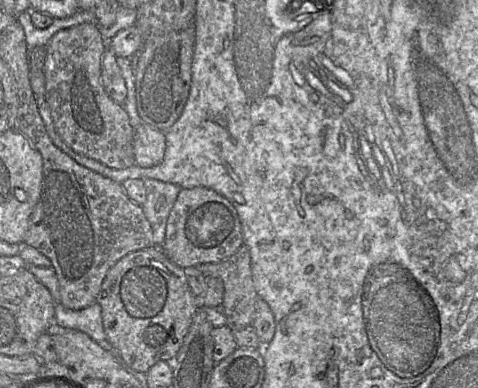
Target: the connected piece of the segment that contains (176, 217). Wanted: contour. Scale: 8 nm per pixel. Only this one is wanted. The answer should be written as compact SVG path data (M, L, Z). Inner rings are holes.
M210 188L180 190L169 213L164 242L160 246L175 265L184 269L218 263L234 255L242 245L242 225L232 203Z

